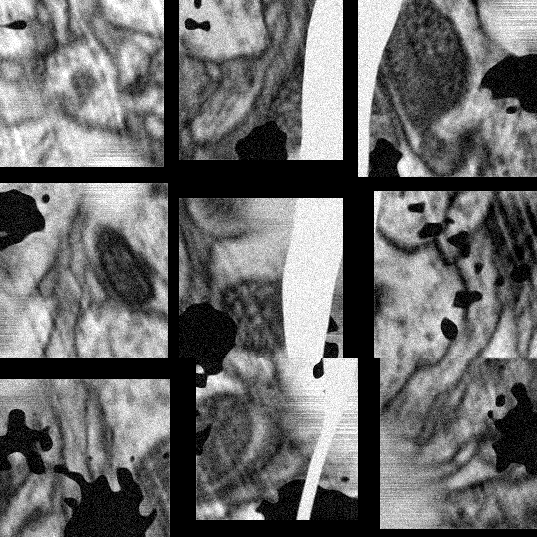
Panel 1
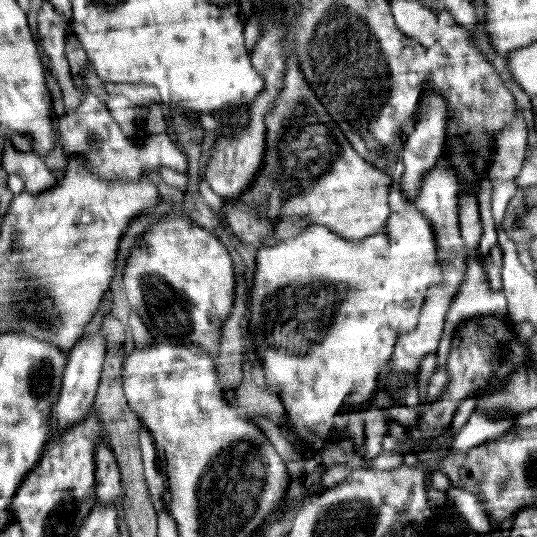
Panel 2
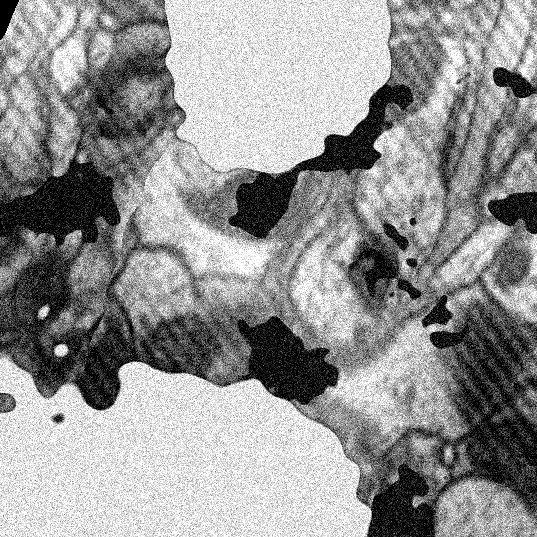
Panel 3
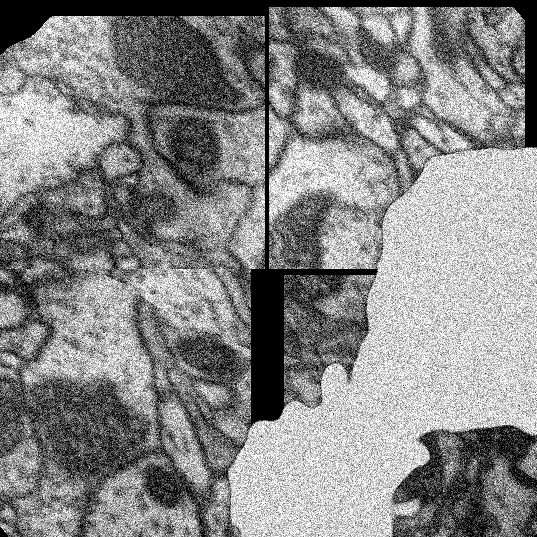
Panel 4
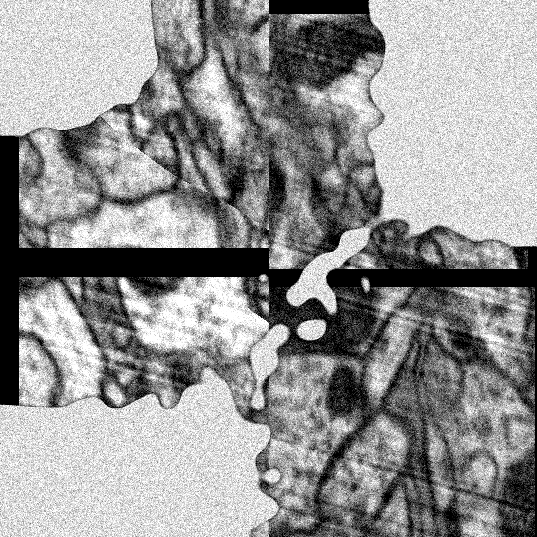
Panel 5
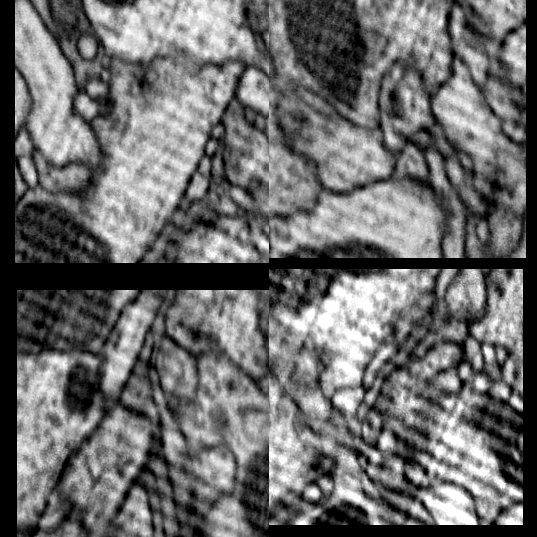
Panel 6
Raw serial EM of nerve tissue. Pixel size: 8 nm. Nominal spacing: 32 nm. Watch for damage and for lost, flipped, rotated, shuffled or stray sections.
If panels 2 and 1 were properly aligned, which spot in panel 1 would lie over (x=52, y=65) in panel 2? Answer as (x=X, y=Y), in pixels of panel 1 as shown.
(x=49, y=1)

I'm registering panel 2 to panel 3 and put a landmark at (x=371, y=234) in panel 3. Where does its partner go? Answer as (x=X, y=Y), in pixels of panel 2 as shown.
(x=184, y=344)

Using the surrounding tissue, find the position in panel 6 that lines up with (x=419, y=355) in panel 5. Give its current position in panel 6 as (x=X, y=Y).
(x=153, y=350)

